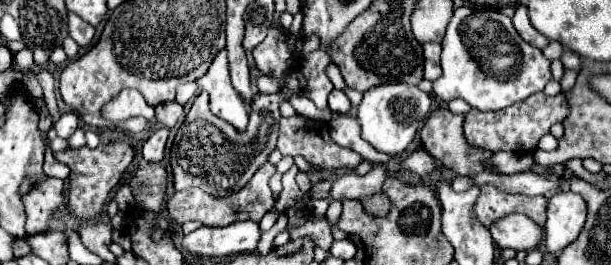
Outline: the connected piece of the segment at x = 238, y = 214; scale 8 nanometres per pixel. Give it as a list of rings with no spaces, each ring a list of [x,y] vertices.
[[[265,162],[255,176],[247,182],[247,186],[243,186],[243,190],[225,196],[225,198],[215,198],[199,188],[189,188],[189,190],[181,190],[166,202],[166,209],[176,224],[182,226],[187,220],[199,220],[203,226],[229,226],[237,220],[261,220],[273,206],[275,206],[275,198],[273,192],[269,188],[269,178],[275,174],[275,166],[271,162]]]

